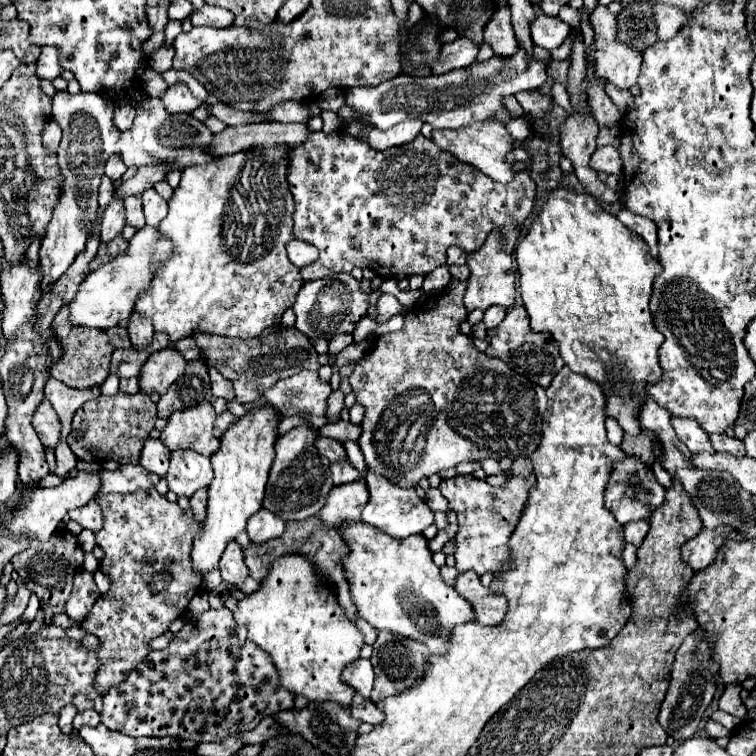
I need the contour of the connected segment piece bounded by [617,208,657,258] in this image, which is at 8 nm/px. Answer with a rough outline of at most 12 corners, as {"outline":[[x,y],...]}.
{"outline":[[625,208],[617,218],[639,234],[657,258],[657,228],[651,220]]}

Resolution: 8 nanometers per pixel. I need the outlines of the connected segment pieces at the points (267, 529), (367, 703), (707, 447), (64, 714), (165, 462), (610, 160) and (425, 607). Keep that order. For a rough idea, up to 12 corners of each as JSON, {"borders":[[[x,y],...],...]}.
{"borders":[[[261,508],[247,522],[255,544],[279,538],[285,522]],[[359,694],[353,696],[351,716],[379,724],[385,720],[383,712]],[[671,418],[677,438],[693,452],[713,454],[695,420]],[[73,704],[65,706],[59,714],[59,728],[65,734],[73,732],[77,708]],[[155,438],[145,440],[141,466],[157,476],[169,468],[169,448]],[[613,146],[591,156],[595,172],[621,176],[621,156]],[[337,530],[361,618],[445,654],[471,622],[425,536]]]}

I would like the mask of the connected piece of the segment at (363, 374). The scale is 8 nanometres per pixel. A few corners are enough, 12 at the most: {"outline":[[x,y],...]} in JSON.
{"outline":[[465,282],[349,382],[373,472],[409,488],[531,456],[545,390],[459,332]]}

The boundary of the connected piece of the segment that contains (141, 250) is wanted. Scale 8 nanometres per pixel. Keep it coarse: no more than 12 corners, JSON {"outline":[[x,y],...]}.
{"outline":[[145,226],[79,284],[71,326],[127,320],[171,242]]}

